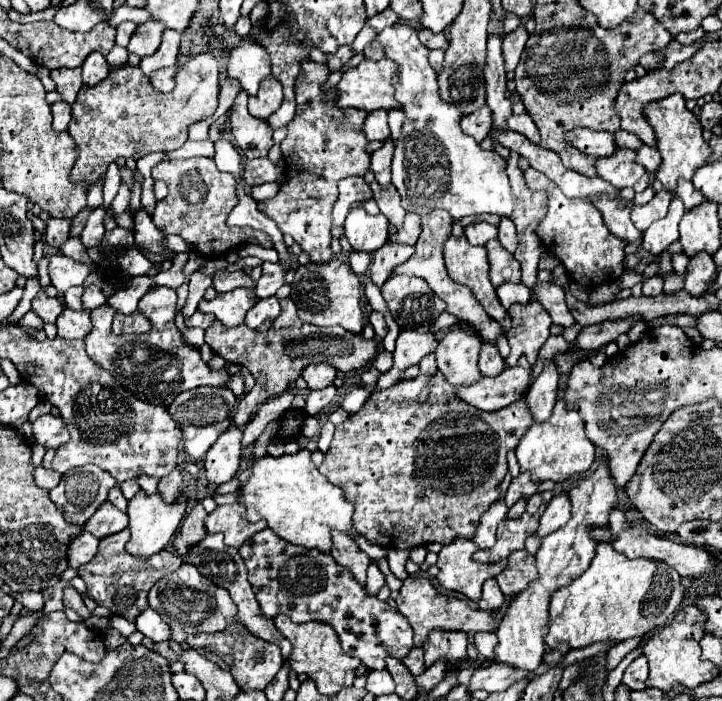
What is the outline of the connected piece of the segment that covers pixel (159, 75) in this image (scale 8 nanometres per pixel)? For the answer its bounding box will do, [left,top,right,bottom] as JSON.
[149,66,177,92]

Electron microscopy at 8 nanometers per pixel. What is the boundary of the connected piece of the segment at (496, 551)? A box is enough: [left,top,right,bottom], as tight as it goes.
[473,504,547,562]

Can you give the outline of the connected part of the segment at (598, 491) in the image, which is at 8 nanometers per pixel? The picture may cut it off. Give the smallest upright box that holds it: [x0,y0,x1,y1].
[495,460,617,670]

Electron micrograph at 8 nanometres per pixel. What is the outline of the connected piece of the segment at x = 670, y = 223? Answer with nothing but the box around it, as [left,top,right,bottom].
[643,198,685,254]

